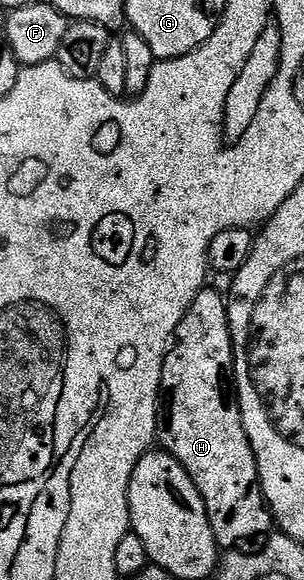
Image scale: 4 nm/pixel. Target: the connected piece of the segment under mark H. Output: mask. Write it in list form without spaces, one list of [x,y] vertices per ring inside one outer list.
[[[212,288],[201,290],[195,296],[195,304],[187,308],[175,338],[161,373],[163,429],[159,442],[183,464],[203,496],[218,545],[233,548],[240,540],[268,535],[275,523],[261,491],[255,452],[247,440],[241,406],[237,403],[226,295]]]

